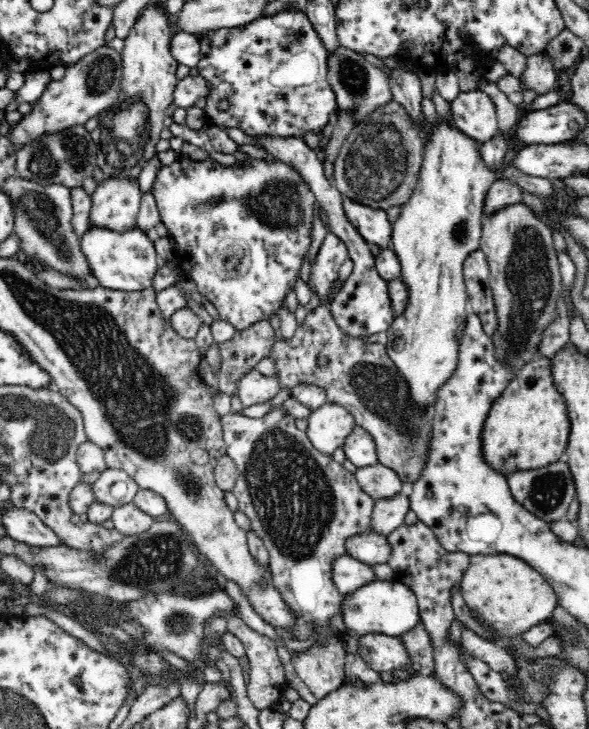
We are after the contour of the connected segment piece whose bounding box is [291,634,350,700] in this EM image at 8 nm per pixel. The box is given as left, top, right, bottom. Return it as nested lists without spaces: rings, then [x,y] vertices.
[[[333,634],[329,643],[315,645],[291,658],[298,676],[317,700],[343,686],[342,676],[349,659],[342,642]]]

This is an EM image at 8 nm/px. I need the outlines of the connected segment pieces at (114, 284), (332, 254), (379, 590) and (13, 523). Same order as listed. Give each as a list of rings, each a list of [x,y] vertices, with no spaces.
[[[137,227],[124,234],[106,229],[88,229],[81,238],[81,250],[95,281],[102,288],[130,293],[146,290],[152,287],[159,270],[154,244]]]
[[[329,233],[311,264],[312,272],[308,283],[320,305],[328,306],[332,302],[332,292],[341,286],[340,268],[348,259],[349,253],[344,242]]]
[[[374,579],[370,584],[341,595],[341,615],[350,637],[359,639],[367,634],[386,634],[391,637],[401,637],[410,632],[421,618],[416,595],[398,580]]]
[[[14,507],[7,511],[2,524],[5,526],[5,534],[16,542],[25,542],[30,546],[36,545],[38,547],[67,546],[49,526],[46,526],[46,523],[26,509]]]

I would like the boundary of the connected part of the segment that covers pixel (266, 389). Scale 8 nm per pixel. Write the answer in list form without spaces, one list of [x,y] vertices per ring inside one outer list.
[[[256,366],[236,384],[236,394],[244,407],[271,401],[282,389],[276,377],[264,376]]]

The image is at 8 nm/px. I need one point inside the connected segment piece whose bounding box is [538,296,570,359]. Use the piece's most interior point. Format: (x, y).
(557, 335)

